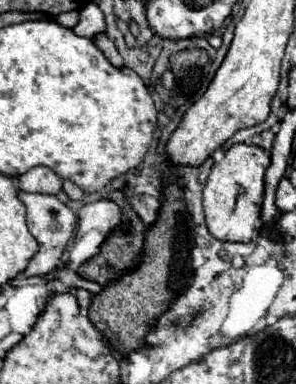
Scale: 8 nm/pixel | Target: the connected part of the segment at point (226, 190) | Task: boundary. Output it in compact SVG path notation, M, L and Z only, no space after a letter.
M237 143L225 153L221 163L213 165L203 189L203 209L207 227L215 239L243 243L257 239L257 221L263 201L263 175L269 163L269 153L265 153L261 147L251 143Z

